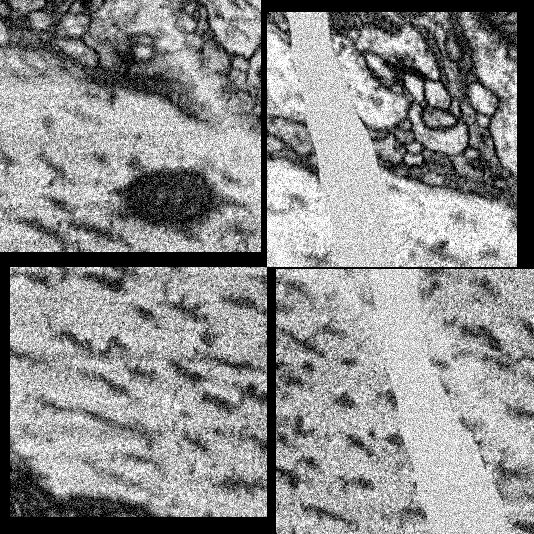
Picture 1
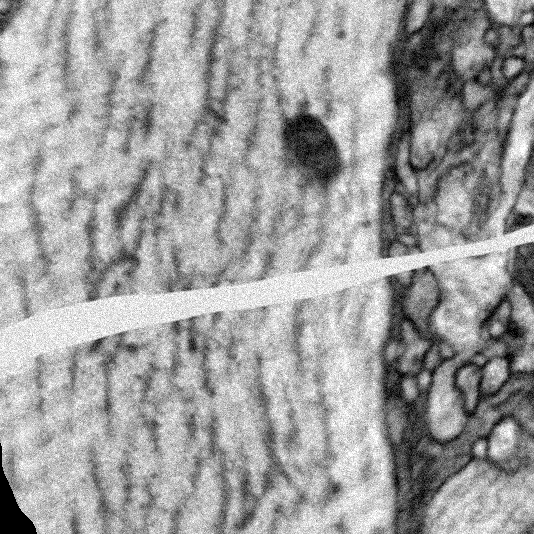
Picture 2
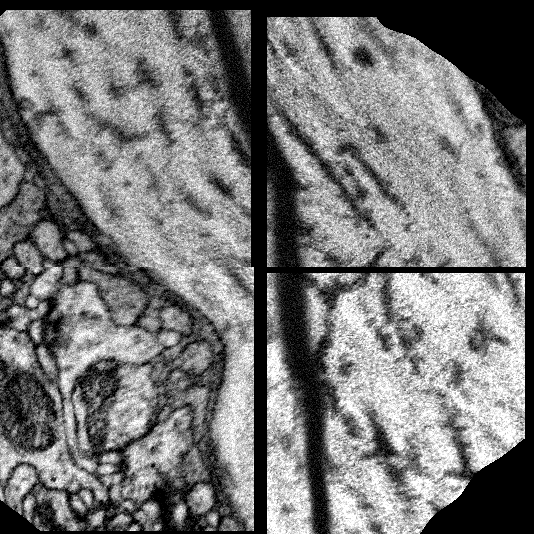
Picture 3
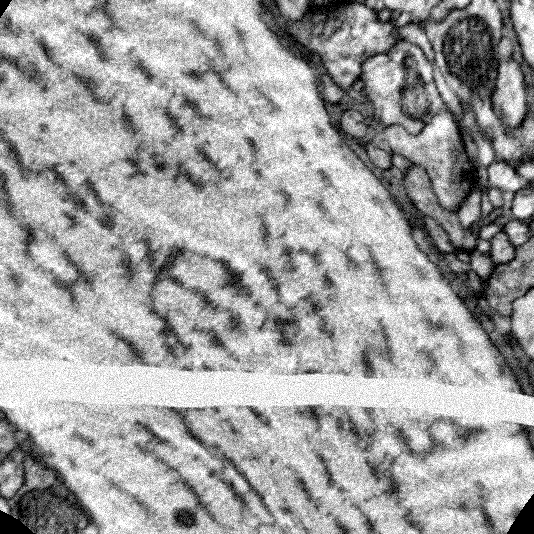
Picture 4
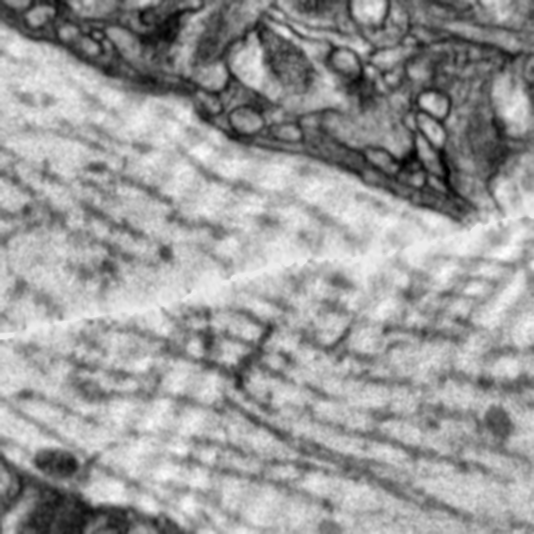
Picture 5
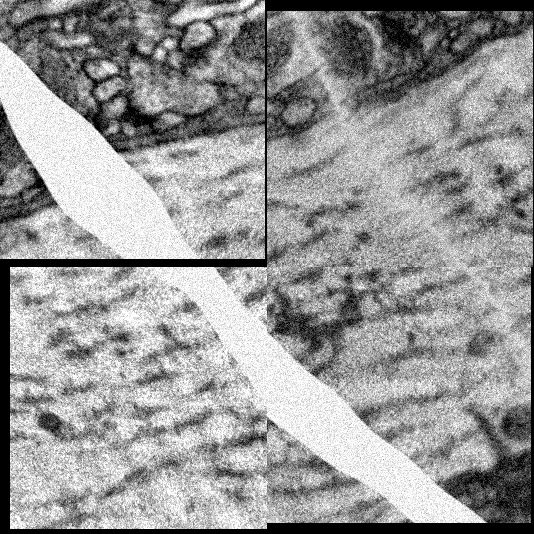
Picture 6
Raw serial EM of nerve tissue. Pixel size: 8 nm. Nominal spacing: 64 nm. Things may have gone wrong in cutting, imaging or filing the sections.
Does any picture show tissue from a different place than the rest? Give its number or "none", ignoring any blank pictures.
none

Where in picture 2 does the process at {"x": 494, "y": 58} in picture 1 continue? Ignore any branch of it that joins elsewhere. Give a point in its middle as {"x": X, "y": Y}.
{"x": 473, "y": 518}

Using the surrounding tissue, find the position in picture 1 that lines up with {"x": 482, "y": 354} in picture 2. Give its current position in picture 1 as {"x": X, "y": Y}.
{"x": 414, "y": 99}

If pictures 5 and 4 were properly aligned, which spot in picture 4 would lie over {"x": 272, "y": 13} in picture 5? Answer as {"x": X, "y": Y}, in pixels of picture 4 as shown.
{"x": 425, "y": 48}

